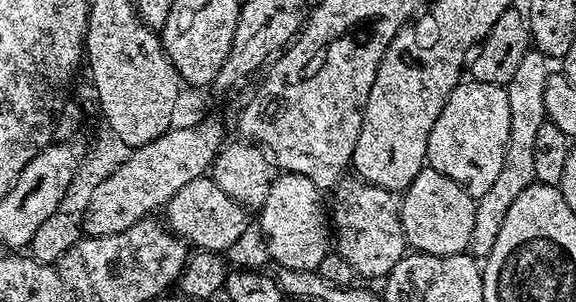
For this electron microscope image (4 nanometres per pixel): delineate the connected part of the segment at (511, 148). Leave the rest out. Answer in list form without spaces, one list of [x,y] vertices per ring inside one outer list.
[[[530,50],[526,58],[522,58],[518,70],[514,70],[514,78],[506,85],[510,98],[510,138],[506,142],[506,154],[502,158],[502,170],[498,170],[498,178],[494,178],[494,186],[486,190],[476,200],[474,214],[474,234],[470,234],[468,247],[471,255],[486,258],[494,250],[494,242],[498,238],[498,230],[502,230],[502,222],[506,214],[510,214],[510,206],[514,206],[514,198],[522,194],[531,184],[537,183],[534,174],[534,138],[538,138],[538,129],[546,122],[546,102],[542,102],[546,90],[546,78],[550,74],[549,57],[535,50]]]

